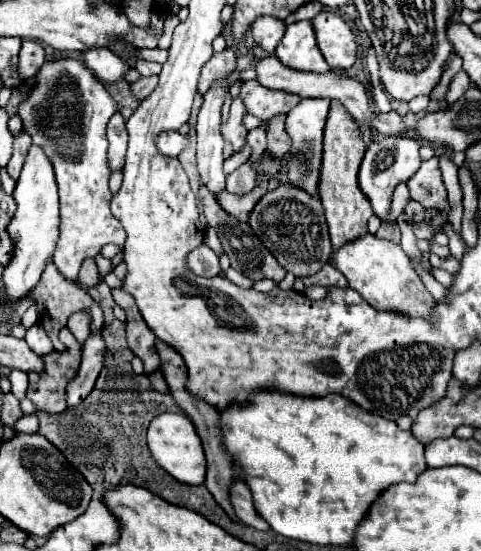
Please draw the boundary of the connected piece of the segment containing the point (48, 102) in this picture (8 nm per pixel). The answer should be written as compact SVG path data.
M58 58L48 60L38 70L30 94L20 102L18 116L32 144L40 146L52 162L60 192L60 238L54 250L54 264L60 274L72 282L78 280L78 270L84 258L98 256L104 244L124 244L126 232L110 212L110 166L106 124L118 110L118 104L108 94L80 60Z

